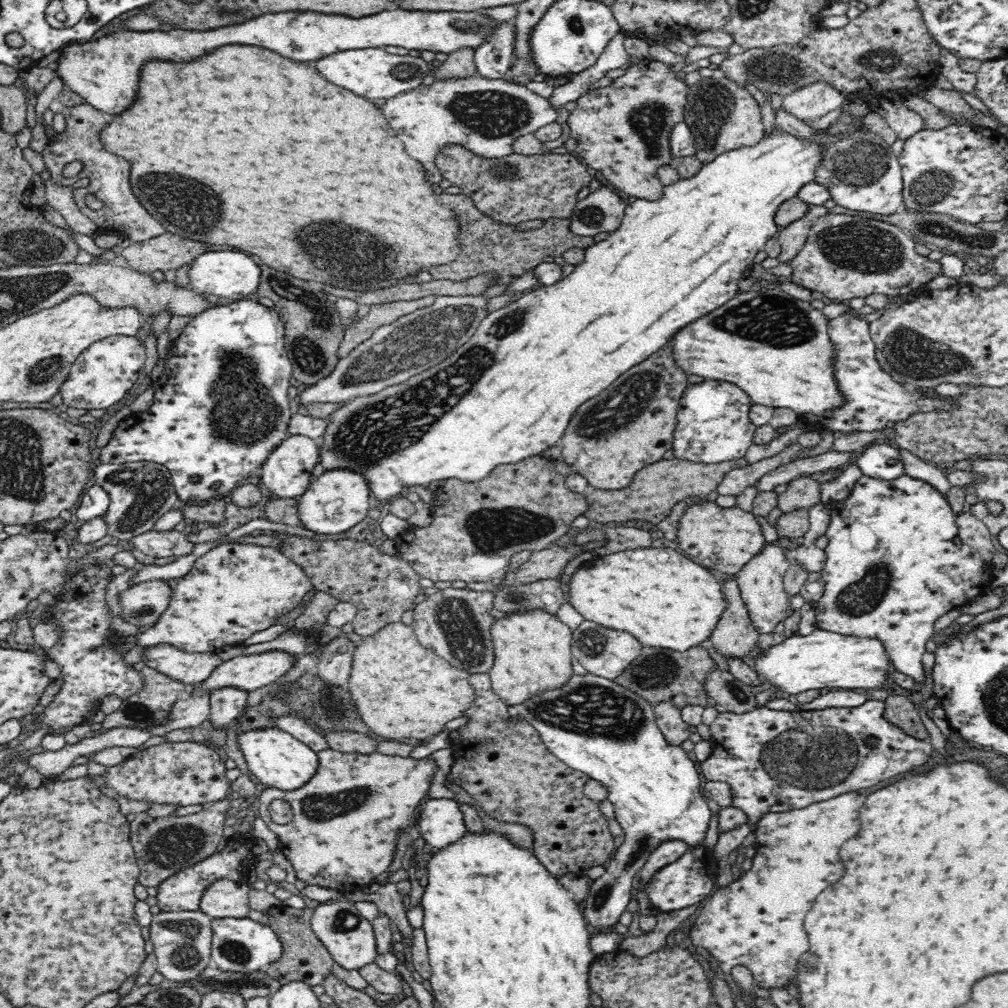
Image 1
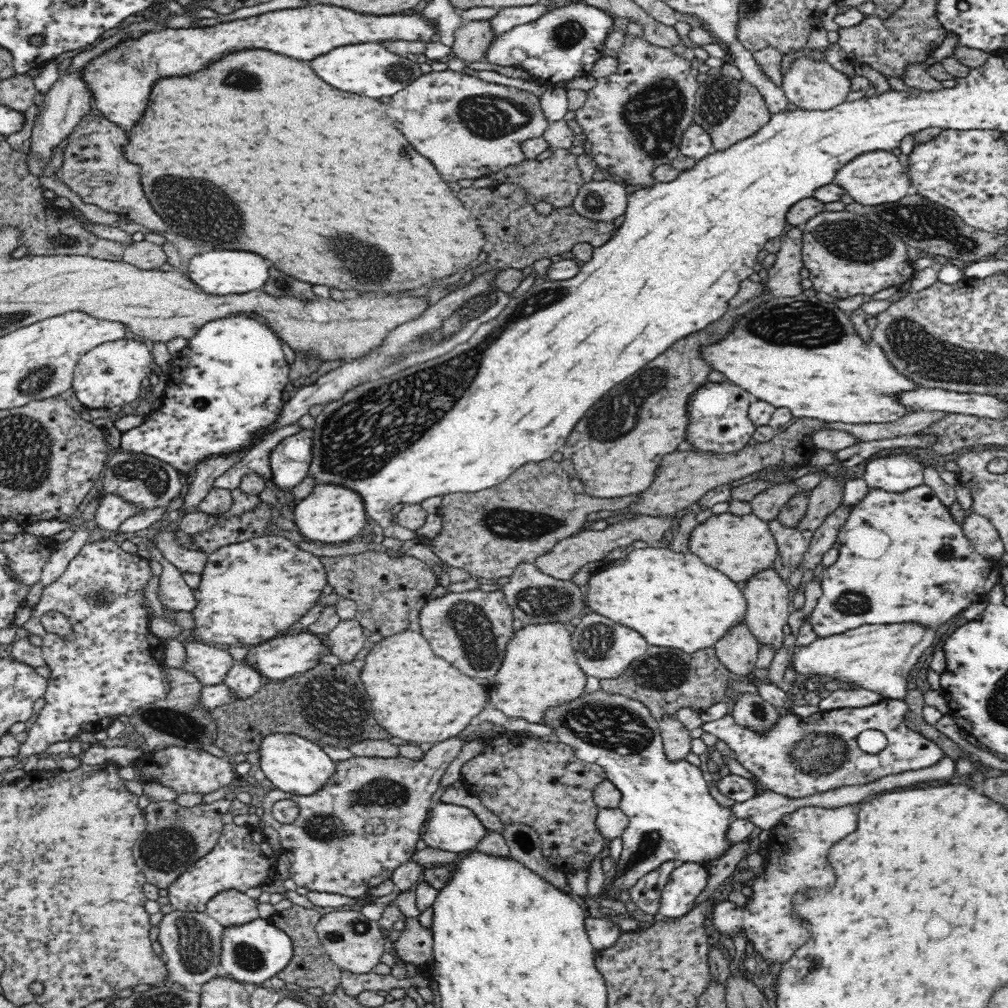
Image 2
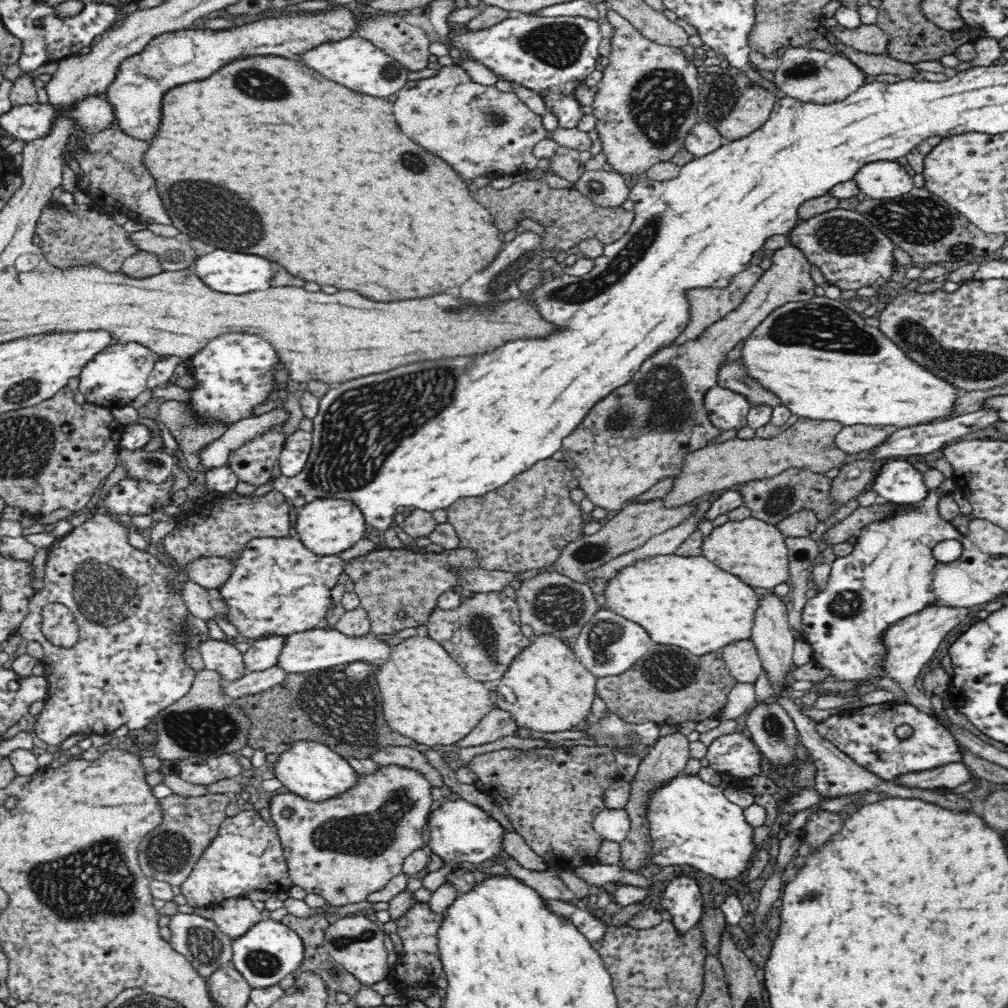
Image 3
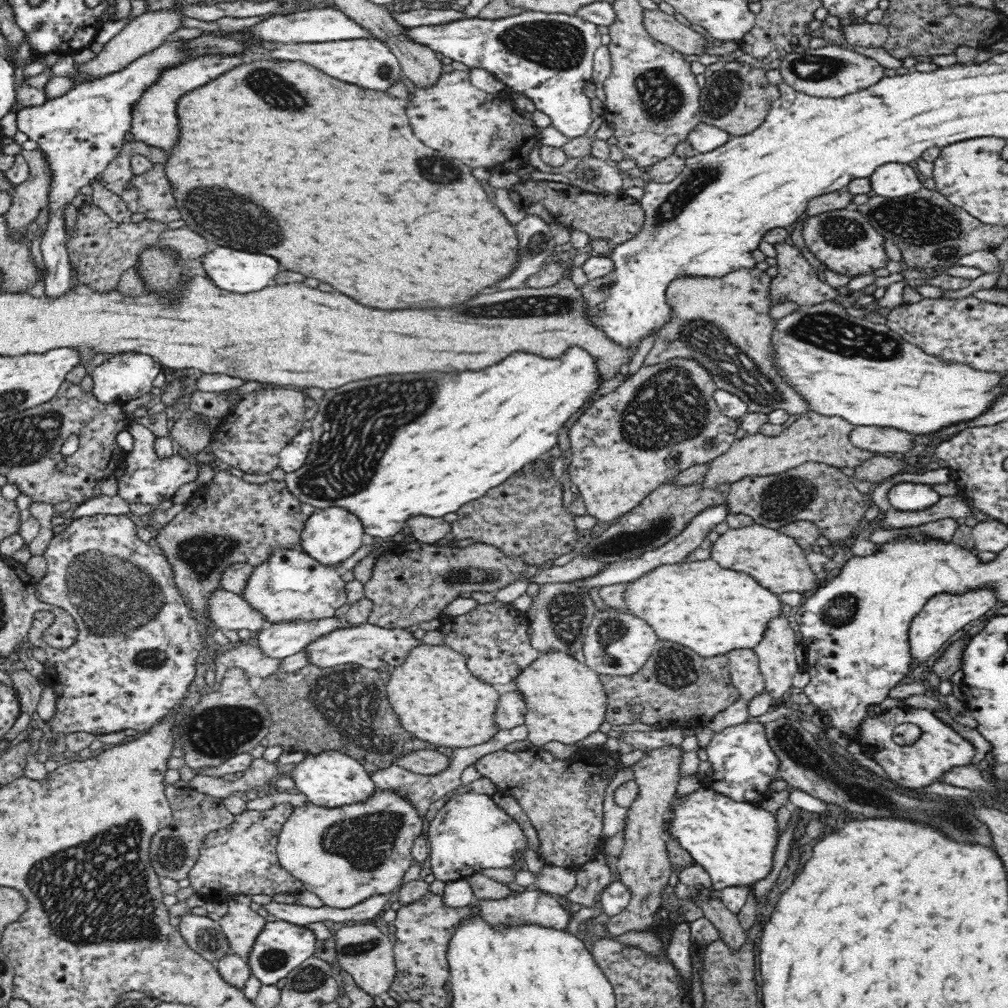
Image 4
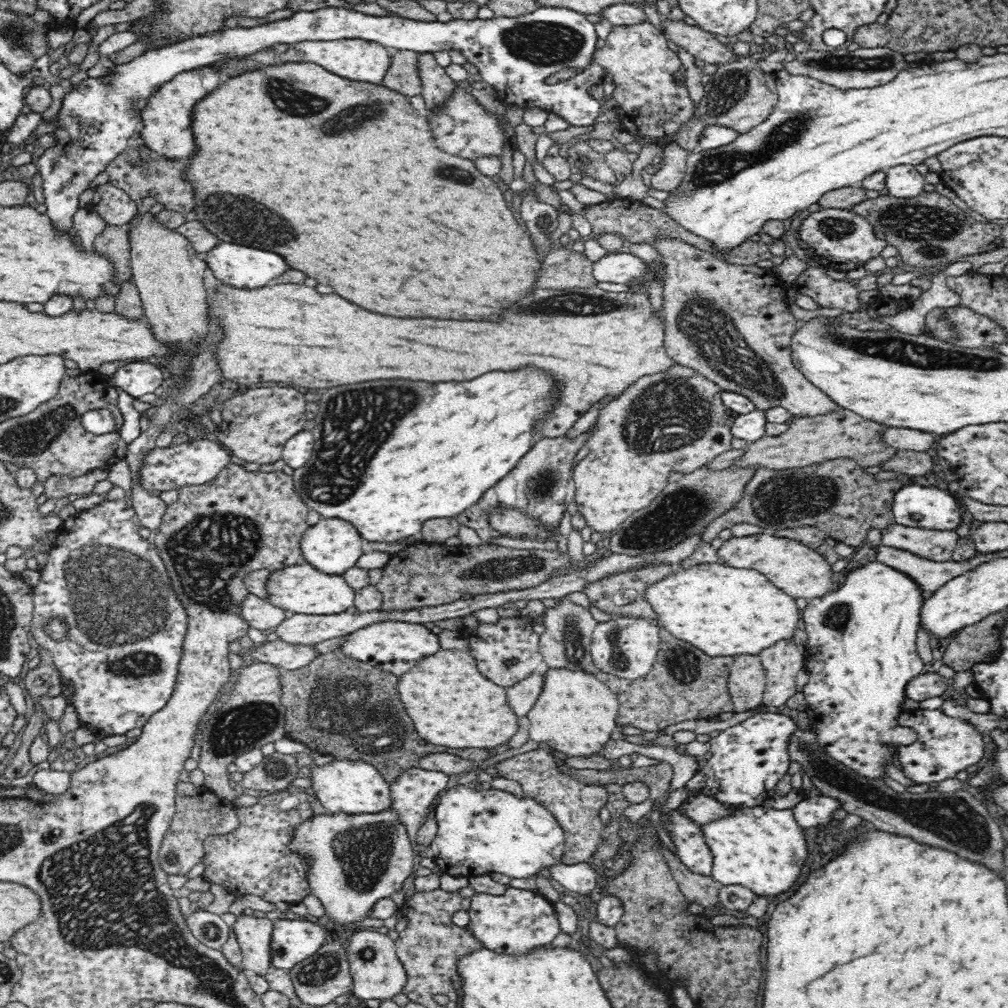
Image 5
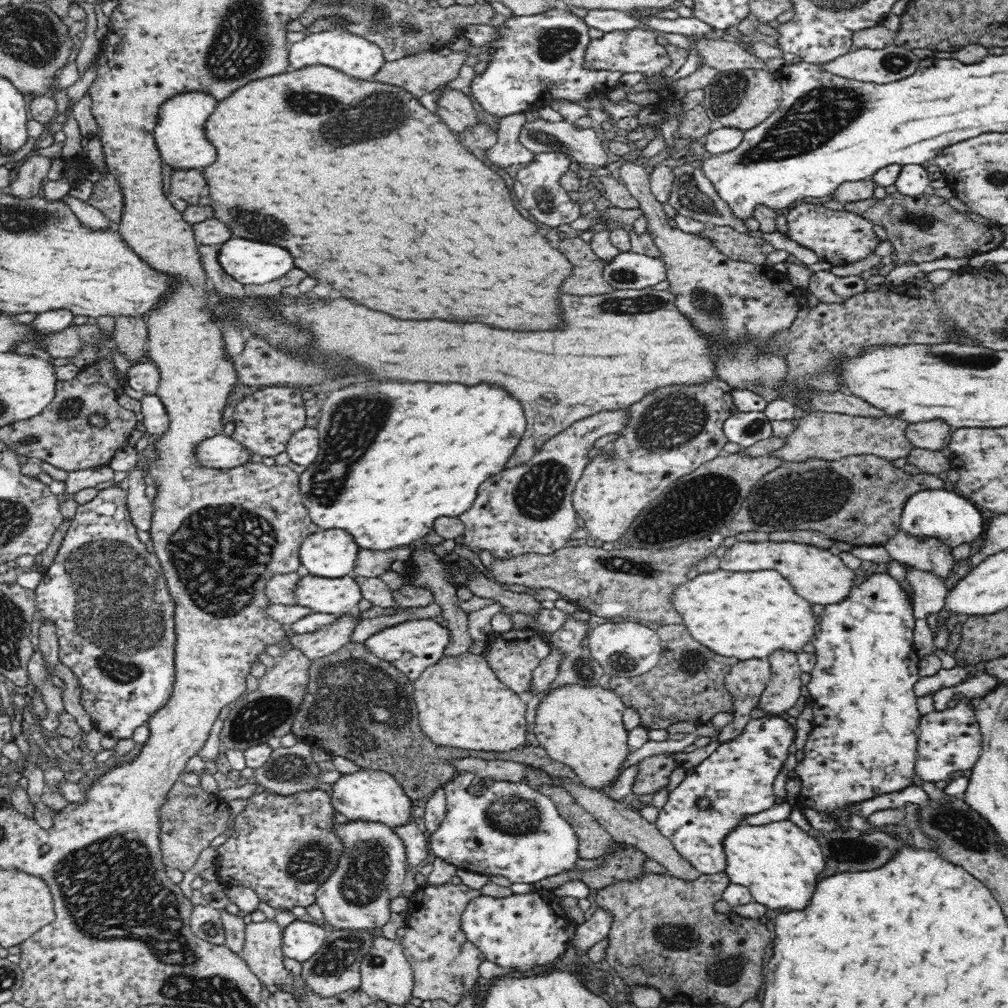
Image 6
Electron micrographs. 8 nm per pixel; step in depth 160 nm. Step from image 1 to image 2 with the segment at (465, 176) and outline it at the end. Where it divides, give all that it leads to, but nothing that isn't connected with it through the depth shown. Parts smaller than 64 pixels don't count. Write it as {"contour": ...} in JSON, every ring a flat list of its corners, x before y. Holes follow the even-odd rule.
{"contour":[[554,149,552,156,546,160,524,159,520,164,507,166,505,169,498,170,487,176,480,176,480,178,488,177,491,186,494,184,514,184,518,188,522,188,522,192,526,193,526,203,534,206,538,202,547,202,552,206,553,210,561,209,562,207,570,207,573,204,575,196,585,183,580,175,580,168,577,164,577,156,571,154,567,149]]}

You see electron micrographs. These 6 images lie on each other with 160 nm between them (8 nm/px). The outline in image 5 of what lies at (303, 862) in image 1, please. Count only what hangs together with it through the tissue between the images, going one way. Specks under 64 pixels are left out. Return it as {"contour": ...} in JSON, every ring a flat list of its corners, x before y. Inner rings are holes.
{"contour":[[541,670,532,673,514,686,506,687,506,701,512,709,512,713,520,718,527,716,528,711,537,701,538,694,542,692],[392,806,382,812,364,814,326,813,314,814,302,820,294,828,294,836,287,850,307,858,307,882,311,894,317,896,324,906,325,915,336,922,350,923,369,918,376,902,388,898,402,889,404,881,416,870,416,850,409,839,408,829]]}

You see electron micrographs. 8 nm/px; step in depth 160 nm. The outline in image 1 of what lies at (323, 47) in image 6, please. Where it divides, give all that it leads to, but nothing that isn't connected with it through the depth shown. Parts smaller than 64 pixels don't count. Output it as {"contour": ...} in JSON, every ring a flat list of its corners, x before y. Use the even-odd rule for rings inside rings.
{"contour":[[384,48,338,51,315,62,316,68,326,80,368,100,392,98,420,86,433,67,433,64,424,61,421,56,390,54]]}

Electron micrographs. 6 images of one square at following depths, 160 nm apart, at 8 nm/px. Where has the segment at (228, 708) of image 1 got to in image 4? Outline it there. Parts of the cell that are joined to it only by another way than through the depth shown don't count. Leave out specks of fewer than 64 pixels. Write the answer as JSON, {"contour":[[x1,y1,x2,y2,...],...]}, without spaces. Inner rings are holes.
{"contour":[[335,617,312,622,295,620,270,624,257,634,256,646,260,647,266,657,282,660,300,652,302,648,310,645,310,642,321,638,322,634,343,629,345,626,342,620]]}

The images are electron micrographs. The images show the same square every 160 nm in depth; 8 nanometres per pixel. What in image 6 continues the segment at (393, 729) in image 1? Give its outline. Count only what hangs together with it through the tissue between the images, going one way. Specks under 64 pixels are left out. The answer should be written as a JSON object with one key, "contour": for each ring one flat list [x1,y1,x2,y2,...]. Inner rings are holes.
{"contour":[[482,654,444,655,427,666,412,685,420,728,432,742,488,752,508,752,525,745,526,700,498,680]]}

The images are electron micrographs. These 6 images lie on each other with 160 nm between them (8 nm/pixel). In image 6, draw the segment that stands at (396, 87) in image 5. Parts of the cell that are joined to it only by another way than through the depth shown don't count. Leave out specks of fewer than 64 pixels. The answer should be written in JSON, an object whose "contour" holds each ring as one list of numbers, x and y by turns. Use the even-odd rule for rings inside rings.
{"contour":[[416,50,414,54,408,54,404,58,392,62,386,61,371,80,403,88,416,98,420,98,436,90,442,84,456,80,464,60,466,60,465,53,453,52,448,56,441,56,434,51]]}

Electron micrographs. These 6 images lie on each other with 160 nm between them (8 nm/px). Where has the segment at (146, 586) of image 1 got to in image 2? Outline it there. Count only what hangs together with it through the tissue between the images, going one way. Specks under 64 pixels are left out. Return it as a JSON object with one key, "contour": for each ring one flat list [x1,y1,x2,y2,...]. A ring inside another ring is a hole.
{"contour":[[144,533,145,542,153,556,161,562,163,571,158,582,157,599,160,601,164,610,182,610,188,612,194,608,194,595,192,589,184,582,177,566,162,557,162,553,150,543,150,533]]}

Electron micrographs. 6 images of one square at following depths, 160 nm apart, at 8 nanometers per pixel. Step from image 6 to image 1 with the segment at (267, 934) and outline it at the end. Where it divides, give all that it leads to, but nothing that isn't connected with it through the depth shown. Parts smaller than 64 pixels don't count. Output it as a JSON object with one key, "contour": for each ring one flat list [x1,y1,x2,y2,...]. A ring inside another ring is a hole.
{"contour":[[229,879,214,880,200,898,199,911,216,918,247,918,250,886]]}

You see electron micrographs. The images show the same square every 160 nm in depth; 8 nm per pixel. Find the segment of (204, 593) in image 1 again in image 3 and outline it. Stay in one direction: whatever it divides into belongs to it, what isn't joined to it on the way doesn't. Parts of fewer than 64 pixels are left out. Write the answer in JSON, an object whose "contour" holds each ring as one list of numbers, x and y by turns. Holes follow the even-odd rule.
{"contour":[[290,536,282,538,253,538,246,542,238,558,230,558,232,570,223,582,218,584,218,593,222,603,226,603,227,621,237,629,238,635,248,642,270,636,288,636,305,630,321,627,330,608,332,596,330,590,336,586,338,576,342,574,344,561,337,555,320,556,306,548,301,539]]}

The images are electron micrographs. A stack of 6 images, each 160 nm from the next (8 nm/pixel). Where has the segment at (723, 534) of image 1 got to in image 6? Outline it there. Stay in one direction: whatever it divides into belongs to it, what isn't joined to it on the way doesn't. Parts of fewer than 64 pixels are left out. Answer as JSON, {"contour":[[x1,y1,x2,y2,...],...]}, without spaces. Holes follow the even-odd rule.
{"contour":[[736,541,726,549,720,559,719,568,745,573,756,570,778,571,794,586,798,596,811,604,822,604,822,606,840,602,842,598,848,598,850,588,854,586,854,580,856,580,856,574,842,563,838,555,830,553,828,549,796,542]]}

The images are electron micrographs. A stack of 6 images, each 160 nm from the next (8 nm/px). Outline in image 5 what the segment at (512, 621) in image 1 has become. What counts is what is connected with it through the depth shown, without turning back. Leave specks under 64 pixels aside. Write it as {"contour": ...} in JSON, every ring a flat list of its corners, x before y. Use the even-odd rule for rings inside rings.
{"contour":[[569,668,541,669,542,692,528,711,529,739,543,747,551,747,570,756,590,756,604,747,614,732,618,699,596,675]]}

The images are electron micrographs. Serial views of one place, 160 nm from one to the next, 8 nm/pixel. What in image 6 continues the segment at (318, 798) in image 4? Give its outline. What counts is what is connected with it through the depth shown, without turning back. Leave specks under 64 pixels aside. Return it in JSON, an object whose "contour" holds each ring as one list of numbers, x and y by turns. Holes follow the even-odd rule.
{"contour":[[360,767,360,770,354,770,350,774,340,773,338,779,330,785,332,807,349,820,383,822,394,828,406,824,412,816,412,799,404,793,402,785,392,775,382,770]]}

